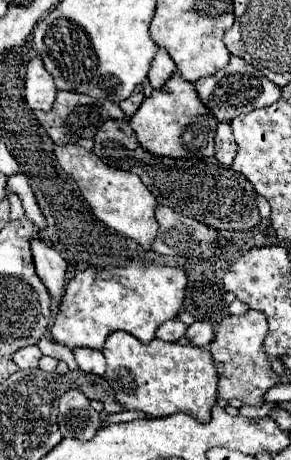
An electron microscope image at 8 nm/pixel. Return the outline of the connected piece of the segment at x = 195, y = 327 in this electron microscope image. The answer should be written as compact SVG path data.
M200 320L200 322L194 322L192 326L188 326L186 336L188 336L188 340L194 346L204 346L206 348L212 342L212 338L214 338L214 330L212 330L212 324L210 322Z

